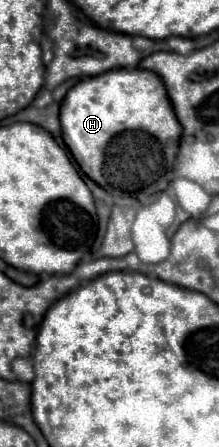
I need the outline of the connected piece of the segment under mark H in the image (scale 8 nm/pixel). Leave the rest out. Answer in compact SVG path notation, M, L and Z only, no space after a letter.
M118 68L80 80L60 106L62 140L82 172L108 194L138 198L142 190L168 180L182 136L164 82L142 68Z

